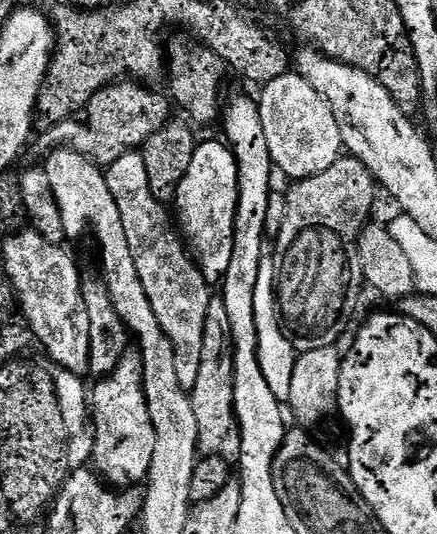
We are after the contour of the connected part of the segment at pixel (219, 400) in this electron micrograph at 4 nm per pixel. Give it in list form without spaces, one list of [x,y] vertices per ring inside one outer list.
[[[214,297],[206,309],[206,327],[202,333],[202,369],[198,385],[190,392],[194,418],[198,420],[197,452],[201,456],[218,455],[225,449],[228,438],[233,438],[236,410],[234,409],[234,341],[230,317],[223,298]]]

